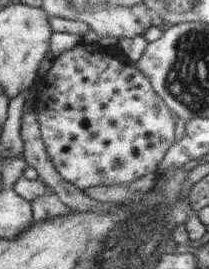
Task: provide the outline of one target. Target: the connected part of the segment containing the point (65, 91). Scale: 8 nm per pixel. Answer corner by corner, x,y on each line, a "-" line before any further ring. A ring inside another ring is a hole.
85,39
71,49
50,58
40,82
35,87
33,100
40,137
47,156
58,175
78,189
89,186
117,186
149,174
162,162
163,154
173,144
173,116
155,94
151,82
133,64
123,66
120,52

